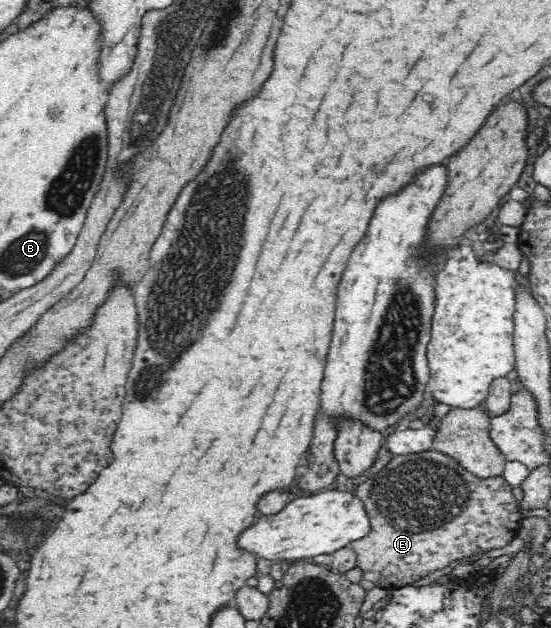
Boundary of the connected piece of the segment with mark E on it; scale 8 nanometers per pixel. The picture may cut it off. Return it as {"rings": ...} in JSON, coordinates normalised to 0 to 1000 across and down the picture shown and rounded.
{"rings":[[[786,715],[762,721],[715,726],[704,740],[693,742],[693,748],[679,755],[675,761],[668,761],[668,764],[661,764],[655,771],[646,772],[646,780],[639,783],[639,788],[646,788],[661,803],[661,811],[668,815],[666,822],[672,831],[672,847],[668,847],[664,854],[659,854],[657,858],[644,860],[644,863],[633,866],[635,873],[646,881],[650,904],[655,904],[661,909],[661,920],[672,924],[672,927],[679,927],[682,935],[695,938],[722,938],[791,911],[791,908],[799,908],[799,904],[813,901],[826,892],[922,869],[922,866],[933,860],[933,855],[938,854],[942,838],[947,834],[947,826],[951,825],[944,815],[946,806],[940,806],[936,796],[929,790],[929,779],[929,774],[922,772],[911,758],[871,763],[868,758],[857,756],[857,753],[842,747],[842,744],[817,726],[806,725],[806,721],[793,720]]]}

